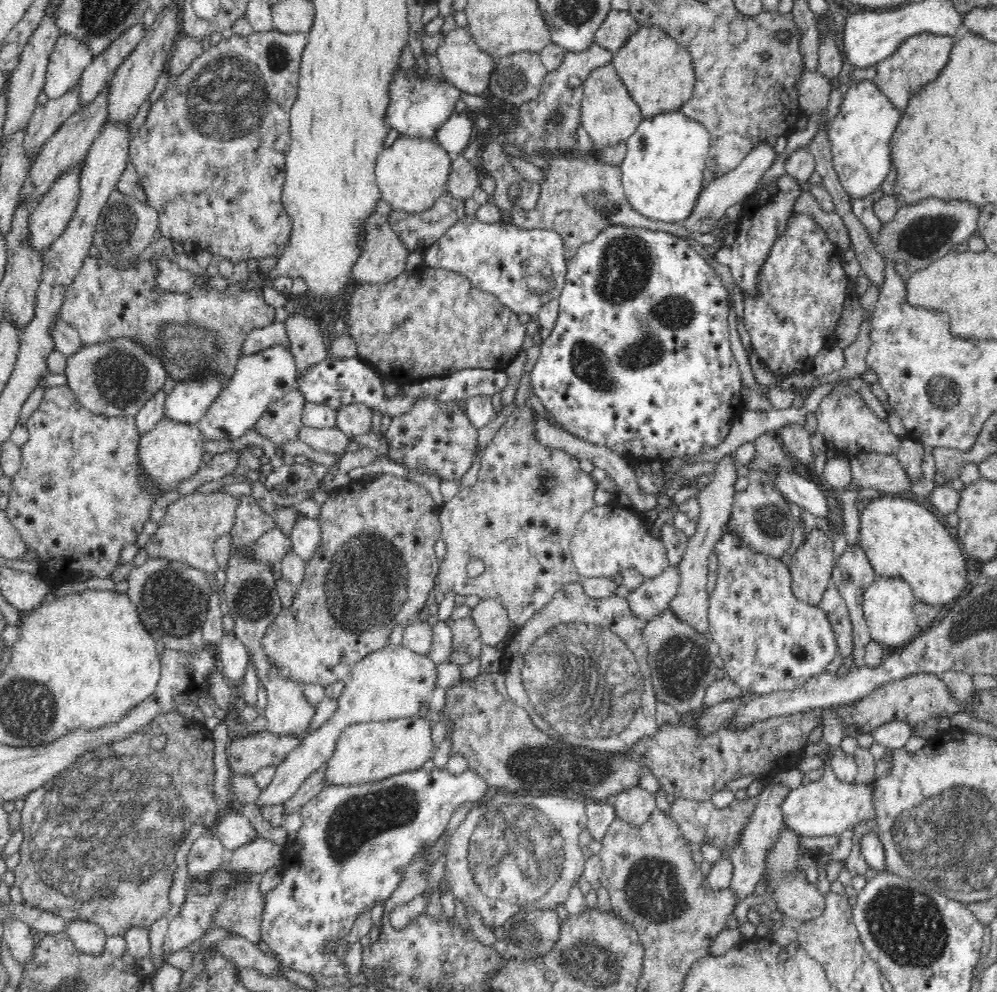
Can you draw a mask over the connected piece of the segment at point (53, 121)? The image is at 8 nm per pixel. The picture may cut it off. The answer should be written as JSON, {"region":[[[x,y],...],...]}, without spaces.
{"region":[[[79,84],[72,86],[60,98],[50,98],[43,105],[37,105],[23,138],[25,155],[37,157],[46,140],[54,136],[64,120],[68,120],[79,108]]]}

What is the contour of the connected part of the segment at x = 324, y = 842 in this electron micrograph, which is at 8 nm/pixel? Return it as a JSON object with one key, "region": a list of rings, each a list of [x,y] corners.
{"region":[[[435,768],[430,772],[419,769],[372,784],[326,786],[299,810],[304,824],[295,835],[296,844],[292,842],[292,850],[288,848],[286,852],[283,848],[282,882],[266,893],[261,940],[286,968],[314,976],[346,974],[344,964],[326,944],[344,938],[360,914],[370,912],[376,902],[385,902],[399,888],[404,866],[408,866],[426,844],[434,844],[445,833],[453,812],[466,802],[479,803],[490,793],[486,781],[470,769],[462,774],[450,774],[446,768]]]}

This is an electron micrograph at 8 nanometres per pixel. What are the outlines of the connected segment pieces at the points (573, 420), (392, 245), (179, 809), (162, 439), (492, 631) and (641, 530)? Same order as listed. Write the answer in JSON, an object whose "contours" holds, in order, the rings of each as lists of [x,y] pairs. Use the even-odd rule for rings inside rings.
{"contours":[[[[610,225],[604,227],[594,240],[582,244],[567,262],[567,274],[559,302],[559,314],[552,333],[541,344],[540,355],[530,372],[530,387],[542,407],[557,424],[574,436],[598,446],[605,446],[622,456],[634,456],[643,461],[665,461],[672,458],[687,458],[700,454],[704,448],[716,448],[722,444],[732,424],[744,412],[740,399],[742,388],[738,362],[732,353],[728,324],[729,292],[712,266],[676,235],[662,231]]],[[[377,212],[370,214],[364,222],[363,252],[360,259],[353,266],[353,281],[355,283],[388,283],[406,272],[408,248],[400,241],[398,234],[393,231],[392,224],[387,217]]],[[[178,711],[155,716],[150,724],[140,728],[130,737],[100,746],[91,752],[84,752],[69,768],[64,768],[60,775],[44,784],[44,787],[30,792],[21,811],[23,843],[20,847],[21,859],[15,867],[15,885],[22,891],[23,900],[32,907],[60,915],[67,923],[72,920],[86,920],[98,924],[107,936],[122,936],[132,927],[150,929],[159,918],[168,918],[171,905],[169,893],[172,892],[173,880],[176,880],[176,844],[184,841],[194,825],[204,825],[212,832],[220,818],[218,804],[214,798],[214,740],[212,732],[203,728],[198,718],[188,719]],[[158,734],[166,734],[166,746],[163,750],[152,748],[150,741]]],[[[166,416],[158,420],[154,430],[148,430],[142,434],[139,440],[138,458],[141,468],[149,474],[149,480],[153,482],[155,490],[170,492],[176,490],[176,486],[196,473],[198,466],[202,464],[205,439],[199,431],[198,424],[186,424],[185,422],[172,422]]],[[[481,599],[472,609],[470,616],[479,628],[484,645],[496,646],[511,636],[509,629],[512,622],[505,606],[502,606],[498,600]]],[[[616,502],[594,505],[581,516],[572,533],[570,553],[580,577],[610,577],[615,580],[620,572],[636,569],[646,579],[662,574],[671,566],[663,541],[650,534],[642,524],[644,510],[622,506]]]]}

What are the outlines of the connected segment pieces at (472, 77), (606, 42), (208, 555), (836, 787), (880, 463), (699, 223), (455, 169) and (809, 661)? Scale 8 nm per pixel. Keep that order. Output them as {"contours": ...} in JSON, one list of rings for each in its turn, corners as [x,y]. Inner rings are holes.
{"contours":[[[[457,26],[454,30],[447,32],[435,54],[442,66],[443,76],[458,90],[465,91],[466,94],[479,95],[483,90],[489,88],[489,78],[497,64],[496,58],[480,50],[466,26]]],[[[611,8],[606,20],[595,32],[593,42],[615,53],[638,27],[639,24],[630,12]]],[[[214,490],[212,493],[190,493],[174,501],[146,544],[148,559],[165,558],[214,574],[220,566],[214,556],[214,545],[220,536],[229,533],[235,523],[239,496]]],[[[827,769],[817,782],[806,782],[789,796],[781,805],[786,828],[800,836],[834,836],[854,829],[862,821],[876,819],[873,800],[873,786],[842,783],[831,769]]],[[[857,452],[855,455],[850,456],[852,480],[850,484],[844,486],[842,491],[846,489],[873,488],[877,490],[880,495],[885,496],[899,496],[907,495],[912,488],[912,479],[908,477],[908,473],[904,471],[900,461],[895,455],[880,454],[879,452]]],[[[760,144],[753,148],[734,170],[704,183],[690,216],[680,223],[686,227],[688,232],[700,232],[700,234],[708,234],[712,232],[712,228],[720,227],[719,222],[722,220],[722,216],[726,214],[728,207],[732,204],[739,207],[740,203],[754,192],[756,184],[777,156],[774,147],[772,148],[767,144]]],[[[462,154],[452,159],[451,170],[448,176],[447,191],[457,199],[472,198],[475,188],[478,188],[476,169]]],[[[727,525],[715,545],[715,552],[718,559],[717,580],[708,598],[707,615],[714,652],[723,659],[728,678],[744,691],[765,695],[795,689],[812,676],[824,673],[828,664],[836,658],[838,650],[831,621],[823,606],[812,606],[793,595],[789,565],[780,558],[754,553],[727,530]]]]}

